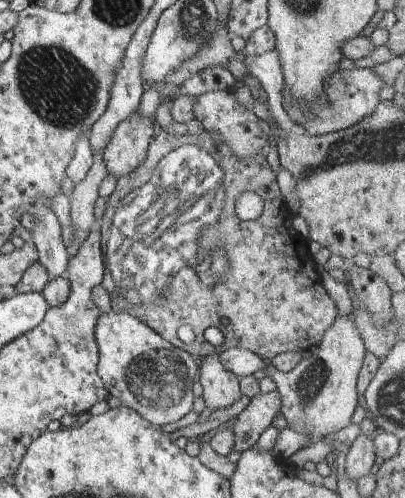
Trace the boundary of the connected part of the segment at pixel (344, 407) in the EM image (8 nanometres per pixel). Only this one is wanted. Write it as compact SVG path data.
M337 316L325 331L320 344L310 348L310 358L304 359L291 372L284 373L273 366L264 366L276 384L288 429L308 436L312 443L334 437L352 423L358 408L357 382L366 356L364 340L352 316Z

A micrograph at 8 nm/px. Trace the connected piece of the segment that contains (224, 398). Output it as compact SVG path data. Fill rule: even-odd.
M207 355L199 360L199 382L204 390L202 396L213 412L230 408L243 396L239 380L224 368L216 355Z

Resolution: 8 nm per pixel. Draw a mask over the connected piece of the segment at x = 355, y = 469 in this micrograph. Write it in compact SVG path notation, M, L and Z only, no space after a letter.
M378 431L373 432L372 437L360 433L356 442L349 448L346 456L346 472L354 481L368 474L376 461L373 438L377 433Z

